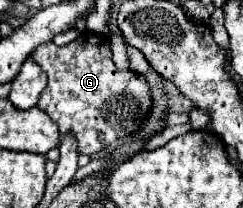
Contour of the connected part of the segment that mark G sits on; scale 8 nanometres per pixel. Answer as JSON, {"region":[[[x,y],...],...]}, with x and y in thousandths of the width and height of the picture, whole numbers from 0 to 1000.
{"region":[[[354,144],[272,221],[230,221],[222,202],[165,212],[165,231],[140,240],[132,288],[198,356],[198,413],[156,481],[156,519],[173,519],[239,596],[247,663],[263,663],[272,635],[296,635],[313,654],[329,740],[387,750],[469,673],[560,644],[626,529],[626,452],[609,394],[593,385],[593,365],[543,337],[486,337],[469,317],[461,240],[436,173],[403,173]]]}

